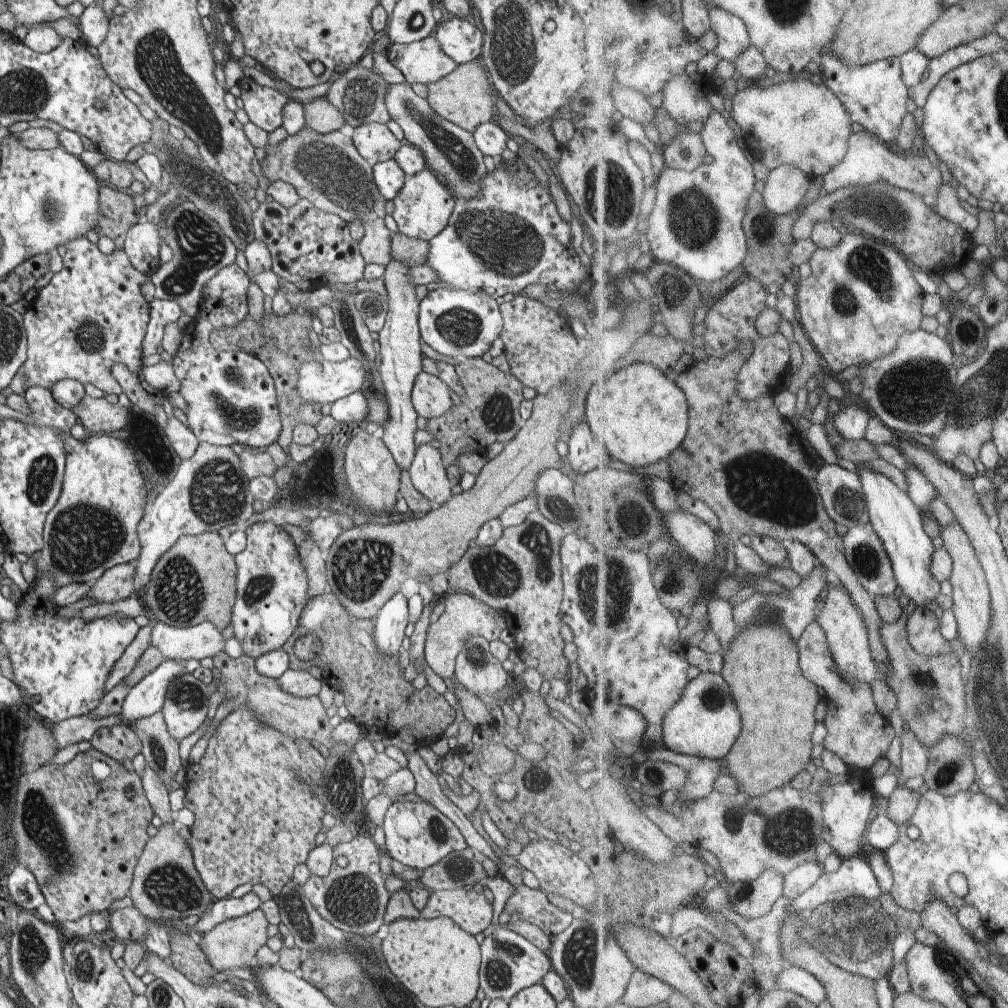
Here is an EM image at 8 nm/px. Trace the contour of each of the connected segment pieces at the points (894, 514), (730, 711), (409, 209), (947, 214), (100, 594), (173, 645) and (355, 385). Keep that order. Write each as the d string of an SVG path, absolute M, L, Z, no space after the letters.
M858 466L858 469L869 501L871 522L885 541L906 599L914 600L918 606L934 601L942 594L942 582L932 574L936 544L926 529L928 513L916 504L908 490L902 489L885 473L877 472L870 466Z
M702 672L665 721L664 745L678 753L726 760L744 732L744 718L722 673Z
M425 168L420 173L405 176L402 186L394 200L392 217L398 225L398 231L412 239L430 241L446 227L455 208L455 198L450 190L438 180L434 172Z
M950 184L945 186L938 191L938 214L942 217L948 218L956 224L964 226L970 233L976 232L980 228L980 218L970 214L970 210L966 210L962 206L962 200L958 198L958 192L956 188Z
M125 563L110 568L96 583L90 586L88 599L94 599L98 603L115 603L118 600L139 595L135 592L134 563Z
M154 621L150 647L156 648L165 659L184 662L186 673L192 674L201 666L201 659L222 653L225 642L209 621L182 629Z
M313 357L297 368L297 390L306 403L334 403L361 391L366 364L350 357L345 362L317 362Z

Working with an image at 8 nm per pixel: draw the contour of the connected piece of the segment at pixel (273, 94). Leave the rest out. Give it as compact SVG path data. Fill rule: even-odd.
M243 78L237 86L242 91L242 108L253 124L268 134L281 127L282 110L291 98L248 78Z

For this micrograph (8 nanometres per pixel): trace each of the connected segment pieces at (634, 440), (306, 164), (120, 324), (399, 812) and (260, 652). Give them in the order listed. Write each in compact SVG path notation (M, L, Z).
M637 363L618 371L608 382L596 382L588 392L585 404L586 422L591 436L600 448L608 444L616 466L625 464L638 469L660 460L669 460L688 439L691 430L691 407L686 392L673 375L663 372L651 363Z
M306 127L296 135L288 135L279 146L267 149L266 159L256 165L271 184L283 181L290 184L300 198L307 199L322 212L336 213L348 224L360 220L365 234L359 241L359 252L366 264L386 268L391 262L391 232L384 224L386 200L373 182L372 166L367 163L353 141L340 131L319 134Z
M84 236L71 239L70 241L67 241L64 246L66 247L66 254L64 254L63 258L64 268L62 268L58 274L54 274L52 280L50 280L44 288L38 291L38 296L33 301L32 308L27 310L23 315L23 326L25 327L27 335L27 360L21 367L21 372L23 373L23 386L26 389L38 386L51 392L52 387L58 381L72 379L82 383L82 385L90 383L99 390L102 390L106 395L116 394L116 396L119 396L123 391L121 390L120 384L118 384L116 378L113 376L112 368L116 364L121 363L128 366L131 371L137 371L140 366L143 366L141 362L141 344L147 331L150 307L144 296L142 296L142 286L147 284L150 278L148 275L139 272L132 266L124 250L115 249L110 255L102 254L98 249L98 246L92 244L92 242Z
M394 802L383 819L386 852L403 866L424 872L434 867L451 853L468 848L460 830L432 804L425 802Z
M260 522L246 529L246 548L235 556L237 567L236 601L231 625L244 655L256 660L280 649L294 635L303 609L309 600L307 577L295 543L283 526Z

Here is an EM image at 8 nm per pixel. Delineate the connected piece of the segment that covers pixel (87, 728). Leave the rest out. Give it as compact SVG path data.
M121 714L104 719L90 719L86 715L71 717L55 724L51 738L54 738L57 748L60 750L72 744L76 745L83 740L90 741L97 729L112 727L120 722L123 722Z

